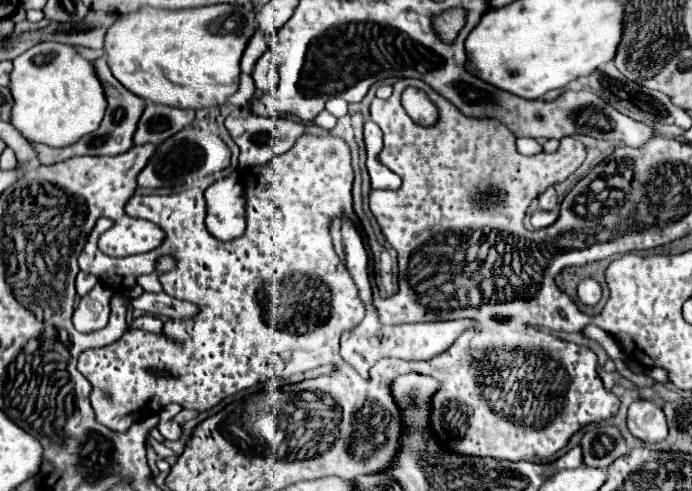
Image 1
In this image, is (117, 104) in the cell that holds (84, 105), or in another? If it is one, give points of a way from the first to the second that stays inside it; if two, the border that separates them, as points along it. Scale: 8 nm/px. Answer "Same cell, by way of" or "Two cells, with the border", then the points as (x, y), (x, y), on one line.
Two cells, with the border (74, 144), (82, 136), (95, 132), (100, 127), (108, 107), (103, 84), (93, 66)

